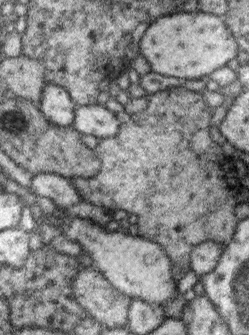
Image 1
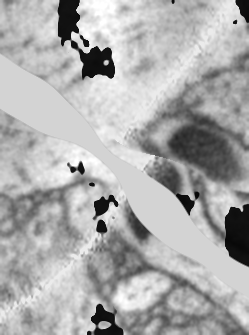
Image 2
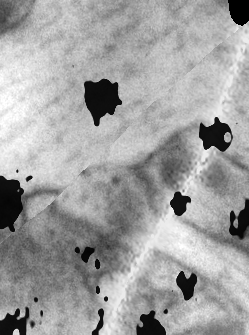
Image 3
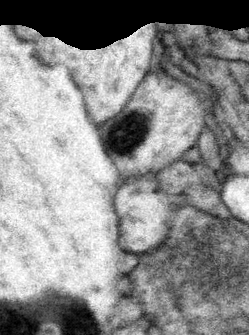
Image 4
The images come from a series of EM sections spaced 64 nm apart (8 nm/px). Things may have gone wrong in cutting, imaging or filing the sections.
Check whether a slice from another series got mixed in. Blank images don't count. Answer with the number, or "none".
1

